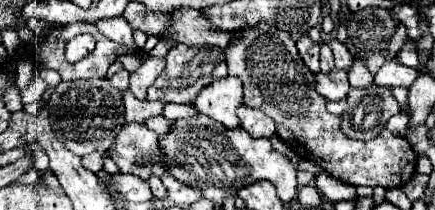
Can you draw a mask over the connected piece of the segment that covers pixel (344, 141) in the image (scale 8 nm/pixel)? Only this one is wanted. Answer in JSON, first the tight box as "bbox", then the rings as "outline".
{"bbox":[225,25,415,187],"outline":[[[271,25],[239,31],[239,39],[225,51],[229,75],[243,81],[243,101],[261,109],[277,125],[277,135],[303,159],[313,161],[323,171],[349,185],[403,187],[415,173],[415,151],[405,137],[383,131],[371,141],[353,141],[339,129],[341,119],[327,113],[325,99],[315,91],[315,75],[307,69],[287,31]]]}

